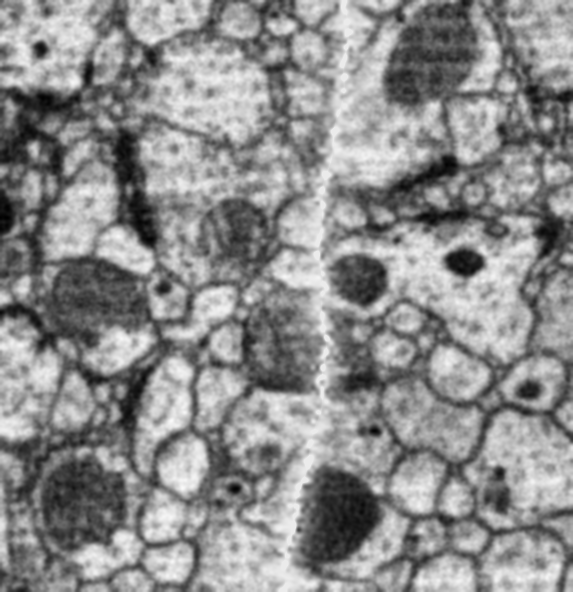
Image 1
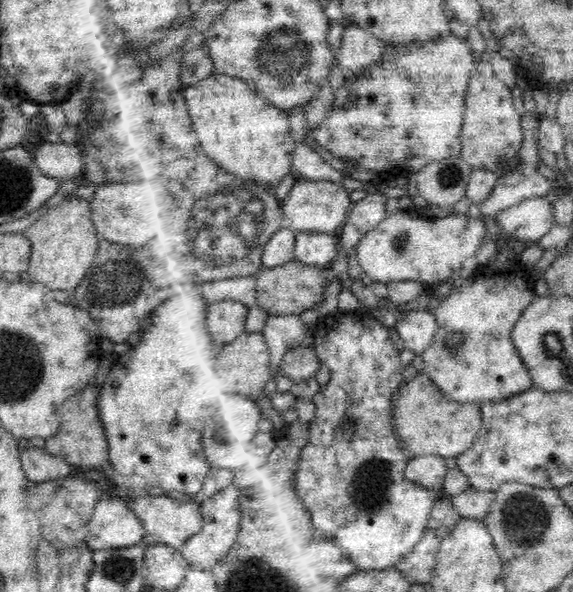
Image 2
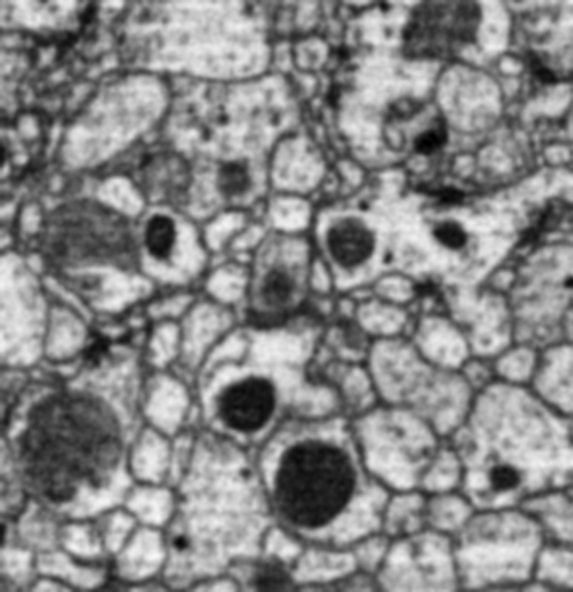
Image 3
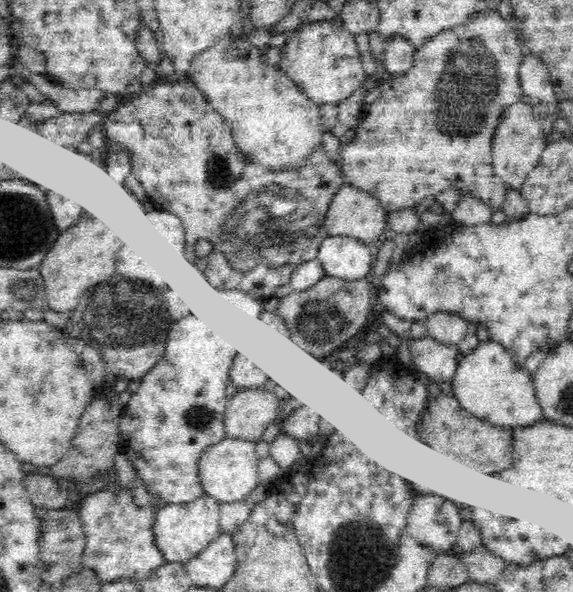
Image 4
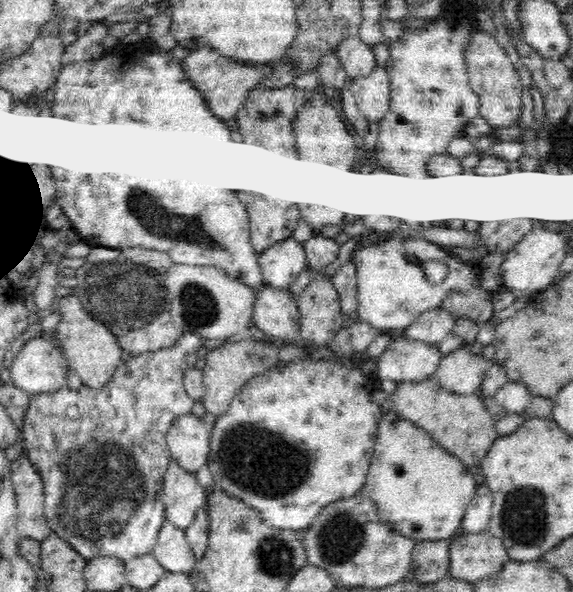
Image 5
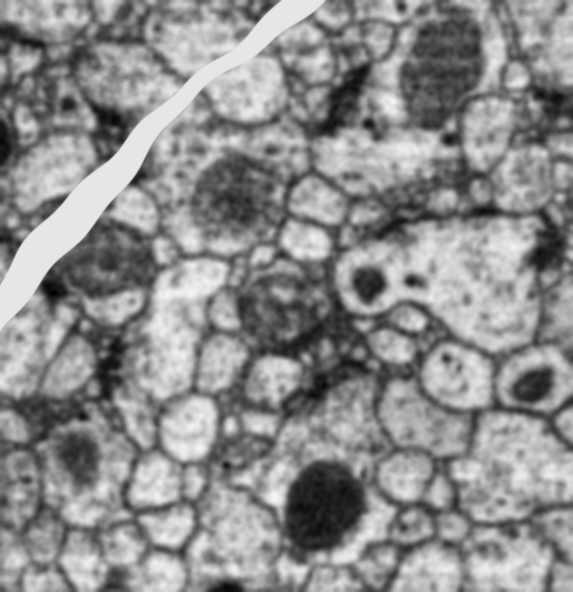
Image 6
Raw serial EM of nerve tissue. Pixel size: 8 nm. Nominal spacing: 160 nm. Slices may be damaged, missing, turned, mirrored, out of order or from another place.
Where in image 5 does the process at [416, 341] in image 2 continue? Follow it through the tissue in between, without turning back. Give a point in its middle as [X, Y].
[402, 362]

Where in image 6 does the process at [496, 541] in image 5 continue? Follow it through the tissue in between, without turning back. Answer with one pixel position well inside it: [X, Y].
[452, 526]

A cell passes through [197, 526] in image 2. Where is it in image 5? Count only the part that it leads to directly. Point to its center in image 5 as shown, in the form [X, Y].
[184, 497]

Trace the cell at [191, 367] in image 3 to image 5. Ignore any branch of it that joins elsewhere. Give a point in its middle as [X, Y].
[226, 370]

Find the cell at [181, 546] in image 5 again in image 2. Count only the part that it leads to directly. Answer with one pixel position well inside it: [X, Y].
[222, 515]

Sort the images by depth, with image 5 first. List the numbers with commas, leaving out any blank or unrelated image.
5, 3, 1, 6, 4, 2

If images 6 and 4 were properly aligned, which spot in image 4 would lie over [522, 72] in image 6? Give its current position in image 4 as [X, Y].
[544, 74]

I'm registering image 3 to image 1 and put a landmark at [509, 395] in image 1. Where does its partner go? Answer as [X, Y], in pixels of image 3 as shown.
[495, 378]

